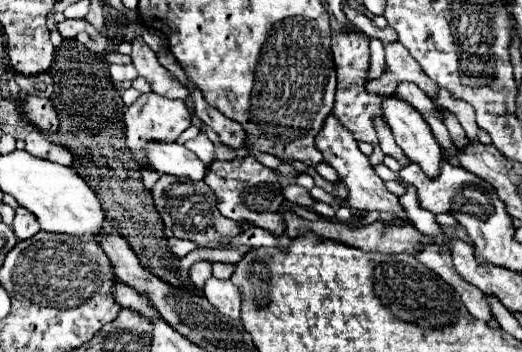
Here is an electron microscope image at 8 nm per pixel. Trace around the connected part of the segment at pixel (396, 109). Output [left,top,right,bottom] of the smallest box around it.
[382,96,442,176]

